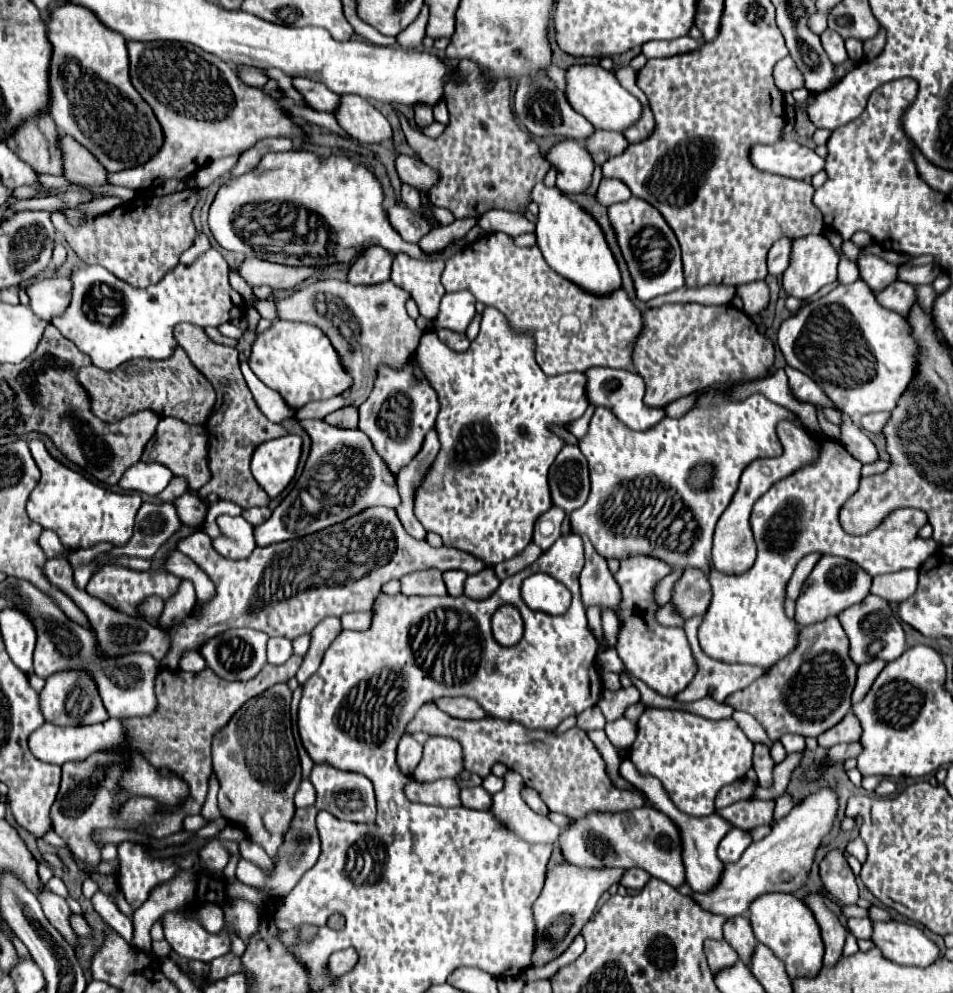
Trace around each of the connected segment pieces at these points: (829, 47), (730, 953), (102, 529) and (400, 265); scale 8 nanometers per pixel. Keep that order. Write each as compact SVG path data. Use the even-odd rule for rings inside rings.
M825 29L821 33L821 43L825 47L825 53L829 57L831 63L841 63L847 59L847 51L845 51L845 43L841 39L839 33L831 31L831 29Z
M705 941L705 955L711 967L711 973L719 973L737 961L735 949L725 941Z
M41 439L29 441L29 449L41 469L41 479L27 501L29 519L37 521L43 529L55 531L63 547L71 551L89 549L97 543L111 543L115 547L123 547L133 537L133 515L137 515L143 503L139 493L114 493L91 483L89 479L85 483L85 477L81 473L53 459Z
M397 253L391 267L391 281L407 291L419 307L419 313L427 319L437 319L441 297L445 289L441 285L443 261L423 263L405 253Z

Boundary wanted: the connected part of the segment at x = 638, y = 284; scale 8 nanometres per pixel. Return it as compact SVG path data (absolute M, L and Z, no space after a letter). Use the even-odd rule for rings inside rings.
M631 197L627 201L613 203L609 207L609 219L615 227L617 241L623 251L623 257L629 265L631 277L635 281L635 293L639 299L649 301L653 297L681 289L685 285L677 237L675 237L673 229L667 225L667 221L661 217L661 213L651 203L647 203L645 199L639 199L639 197ZM651 251L669 253L669 255L647 255Z

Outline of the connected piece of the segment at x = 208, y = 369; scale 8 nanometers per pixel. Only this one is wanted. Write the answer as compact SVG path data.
M179 325L175 329L177 343L183 347L183 351L189 355L195 369L199 369L205 379L213 385L217 393L215 409L205 425L209 431L209 469L211 469L211 481L197 493L199 497L207 497L207 493L217 493L219 499L227 499L237 503L239 507L267 507L269 495L259 487L259 483L253 479L249 463L253 451L269 441L287 435L287 429L283 425L271 423L255 405L255 399L251 391L247 389L247 383L239 369L237 349L223 347L213 343L203 329L197 329L195 325Z

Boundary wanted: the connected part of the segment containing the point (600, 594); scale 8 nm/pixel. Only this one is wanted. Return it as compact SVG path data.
M587 537L585 543L585 567L581 571L581 599L585 607L593 605L607 605L613 611L621 607L621 587L617 585L615 577L611 577L605 561L597 555L593 545Z

